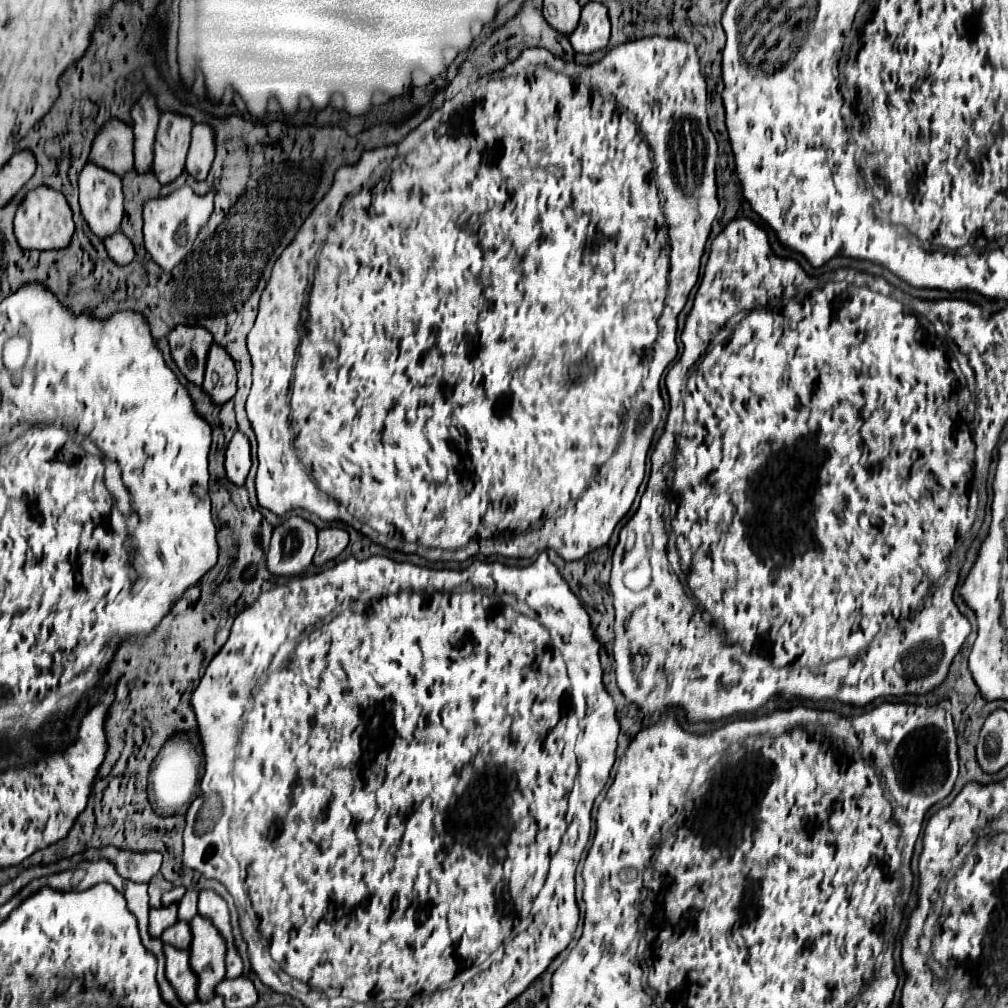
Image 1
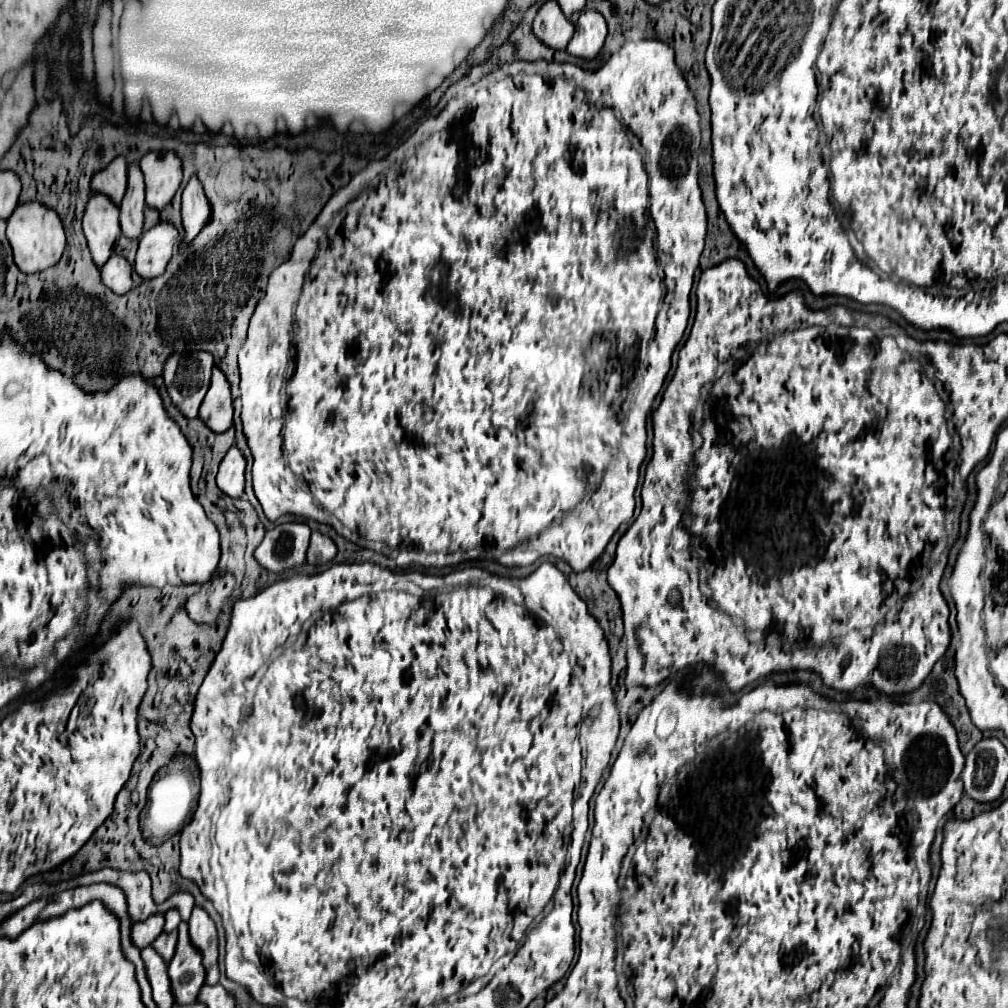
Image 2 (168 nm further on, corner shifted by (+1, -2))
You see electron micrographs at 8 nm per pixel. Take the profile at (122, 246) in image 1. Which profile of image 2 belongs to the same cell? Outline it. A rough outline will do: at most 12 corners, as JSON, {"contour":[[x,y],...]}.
{"contour":[[114,253],[102,267],[102,283],[114,293],[134,287],[132,267]]}

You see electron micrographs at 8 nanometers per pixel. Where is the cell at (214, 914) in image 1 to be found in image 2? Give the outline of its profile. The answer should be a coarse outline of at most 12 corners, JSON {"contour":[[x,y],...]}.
{"contour":[[196,905],[188,925],[204,965],[218,965],[218,931]]}

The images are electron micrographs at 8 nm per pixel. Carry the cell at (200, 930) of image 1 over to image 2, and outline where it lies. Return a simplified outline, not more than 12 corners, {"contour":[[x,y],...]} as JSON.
{"contour":[[178,927],[168,965],[178,1005],[190,1005],[206,983],[202,953]]}

